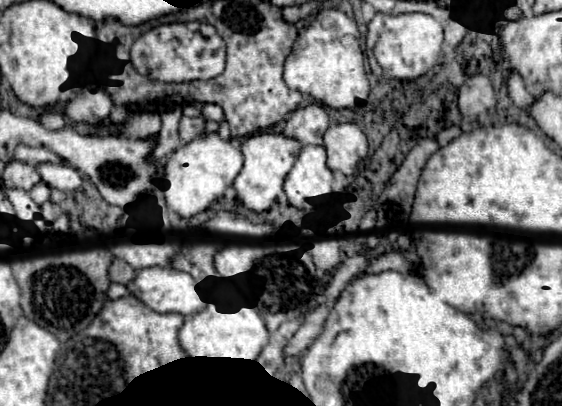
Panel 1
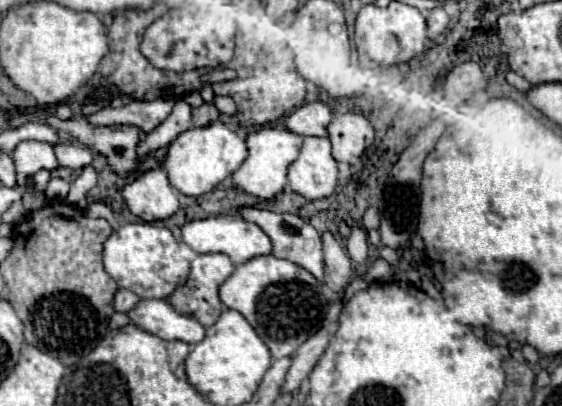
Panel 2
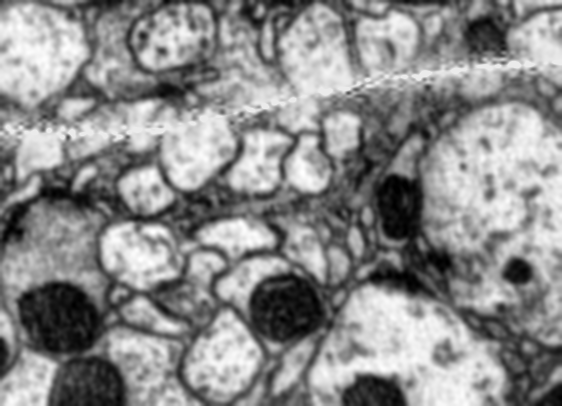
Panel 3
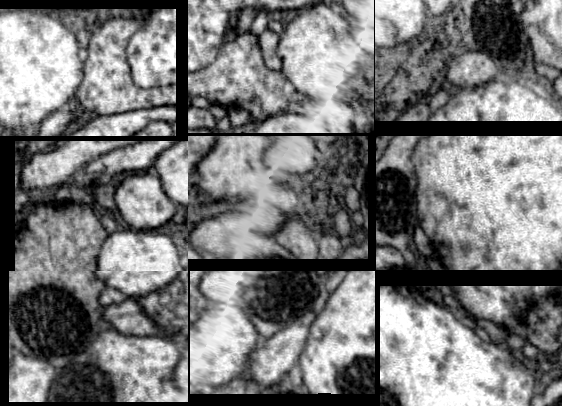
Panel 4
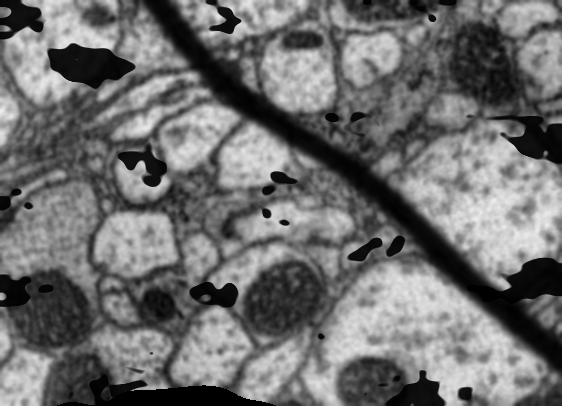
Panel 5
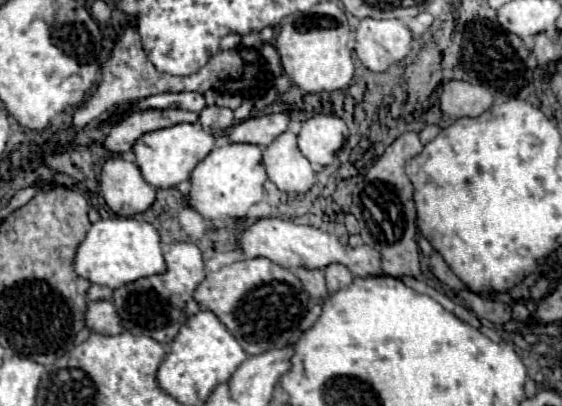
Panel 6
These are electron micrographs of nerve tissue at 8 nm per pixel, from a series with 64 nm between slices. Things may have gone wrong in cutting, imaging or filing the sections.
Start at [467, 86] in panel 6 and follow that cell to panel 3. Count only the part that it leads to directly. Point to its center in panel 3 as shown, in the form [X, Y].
[481, 82]

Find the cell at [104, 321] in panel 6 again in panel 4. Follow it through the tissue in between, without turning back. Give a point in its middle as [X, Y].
[127, 318]

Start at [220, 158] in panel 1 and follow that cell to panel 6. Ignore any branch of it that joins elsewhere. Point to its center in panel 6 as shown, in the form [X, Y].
[167, 157]

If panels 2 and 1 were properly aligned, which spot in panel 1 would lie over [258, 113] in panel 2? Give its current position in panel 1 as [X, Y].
[249, 124]

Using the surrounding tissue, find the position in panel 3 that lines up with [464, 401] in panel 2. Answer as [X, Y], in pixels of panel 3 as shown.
[463, 397]

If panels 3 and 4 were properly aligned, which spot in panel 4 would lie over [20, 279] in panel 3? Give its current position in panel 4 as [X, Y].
[17, 283]

